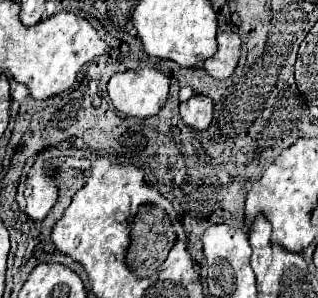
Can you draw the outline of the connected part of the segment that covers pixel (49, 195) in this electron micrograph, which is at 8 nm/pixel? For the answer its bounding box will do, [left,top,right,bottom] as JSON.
[25,147,87,221]

